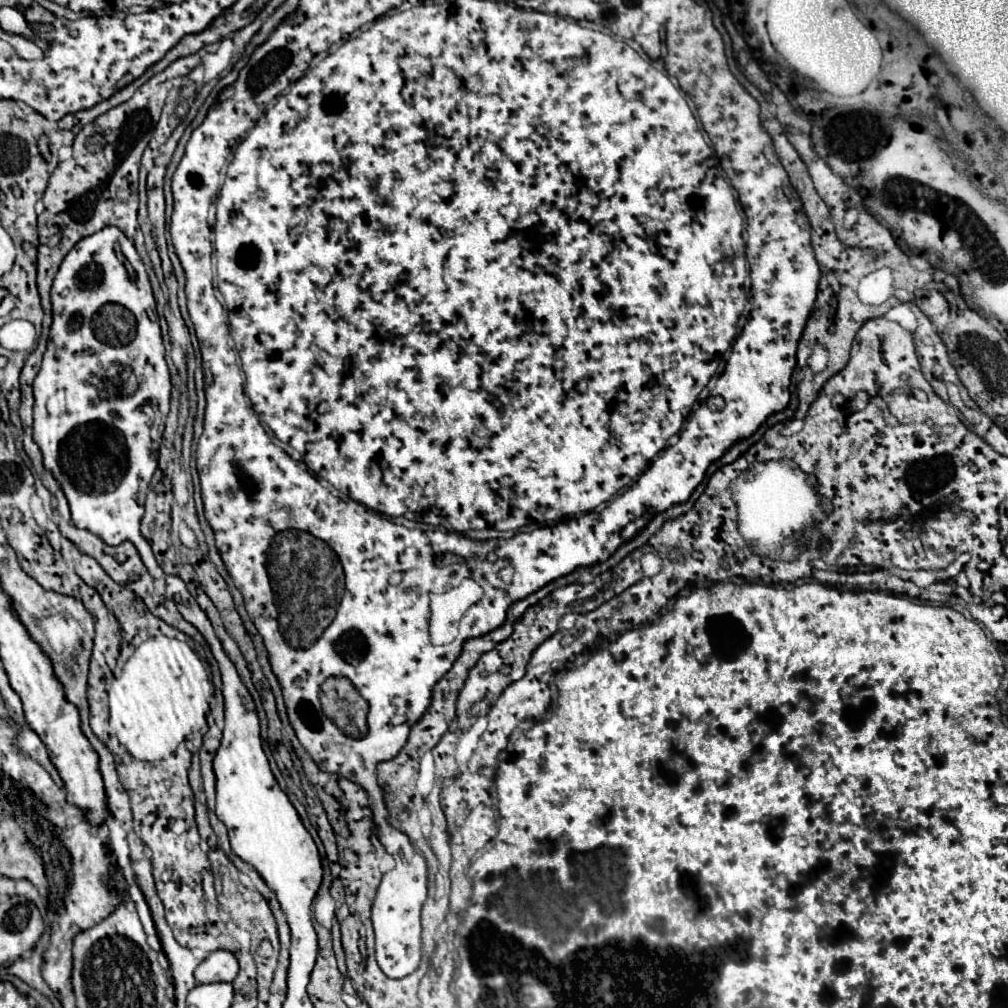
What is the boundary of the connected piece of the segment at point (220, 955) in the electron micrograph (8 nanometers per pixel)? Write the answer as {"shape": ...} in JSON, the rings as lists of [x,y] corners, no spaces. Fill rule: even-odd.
{"shape":[[[213,951],[209,953],[195,969],[197,983],[231,983],[239,973],[239,963],[231,951]]]}

